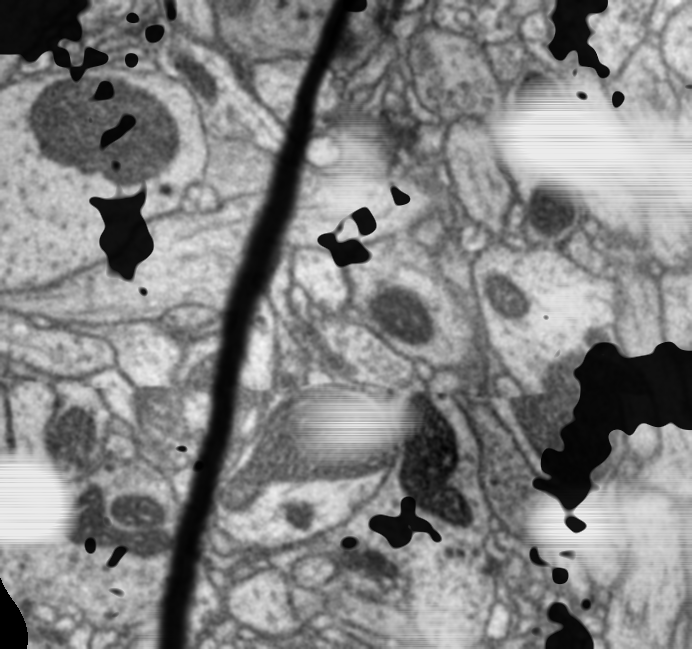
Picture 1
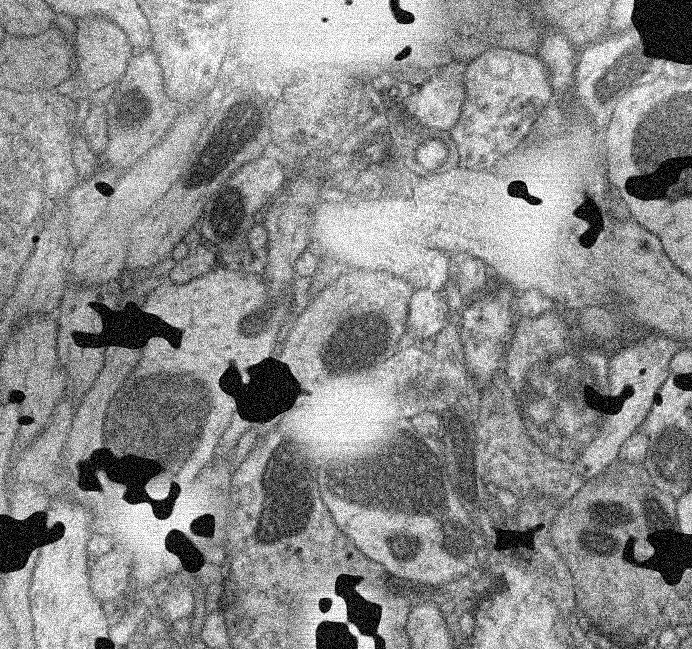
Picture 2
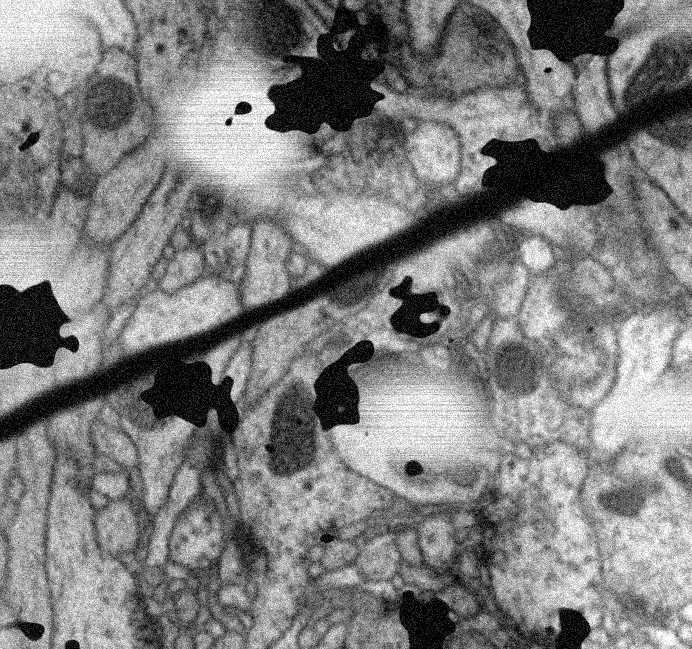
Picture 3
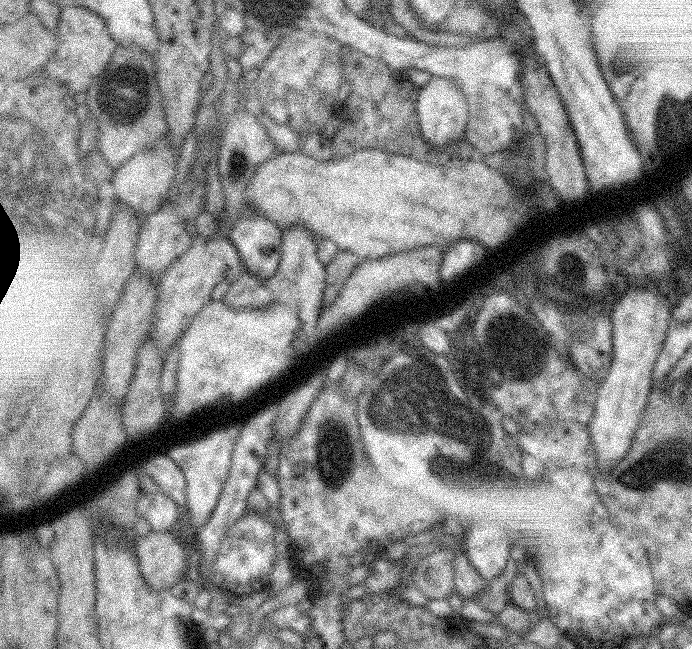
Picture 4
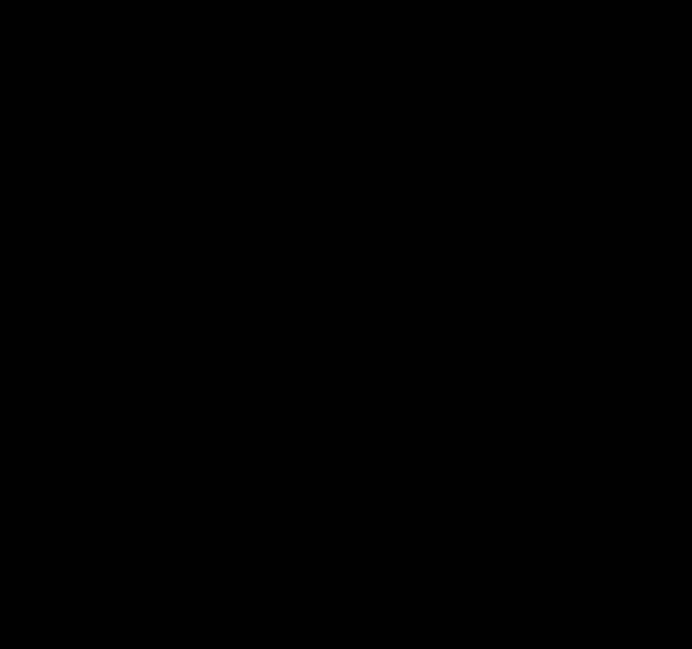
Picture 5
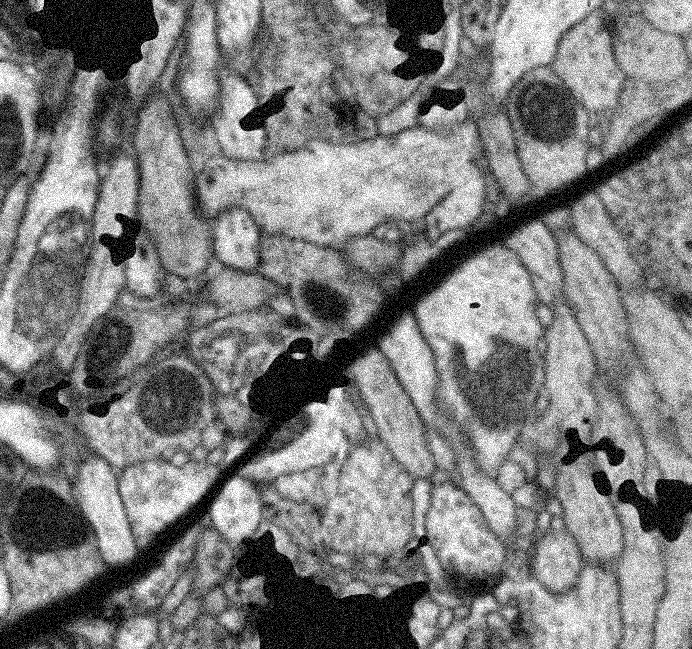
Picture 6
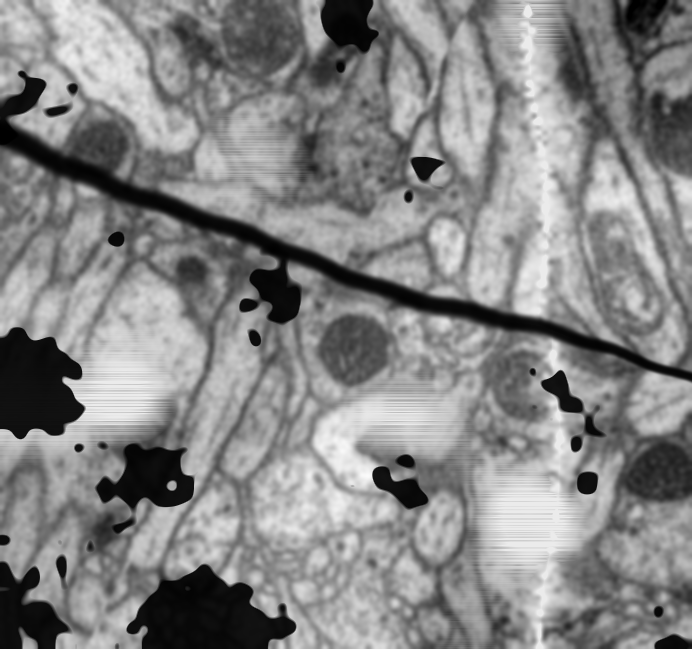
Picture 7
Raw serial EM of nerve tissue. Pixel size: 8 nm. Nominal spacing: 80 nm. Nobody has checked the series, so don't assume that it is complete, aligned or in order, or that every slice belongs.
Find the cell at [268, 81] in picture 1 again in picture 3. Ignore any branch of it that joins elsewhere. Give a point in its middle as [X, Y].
[275, 26]

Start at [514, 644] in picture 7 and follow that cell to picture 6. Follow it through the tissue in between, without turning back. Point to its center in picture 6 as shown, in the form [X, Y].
[133, 637]

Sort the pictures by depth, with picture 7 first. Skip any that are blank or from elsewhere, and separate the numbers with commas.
7, 6, 4, 3, 2, 1

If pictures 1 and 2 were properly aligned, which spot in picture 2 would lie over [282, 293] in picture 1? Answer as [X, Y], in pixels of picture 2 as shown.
[450, 301]

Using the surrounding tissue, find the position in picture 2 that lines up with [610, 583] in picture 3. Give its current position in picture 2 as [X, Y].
[584, 614]

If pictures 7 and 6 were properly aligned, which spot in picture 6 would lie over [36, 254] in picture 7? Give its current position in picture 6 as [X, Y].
[596, 219]

